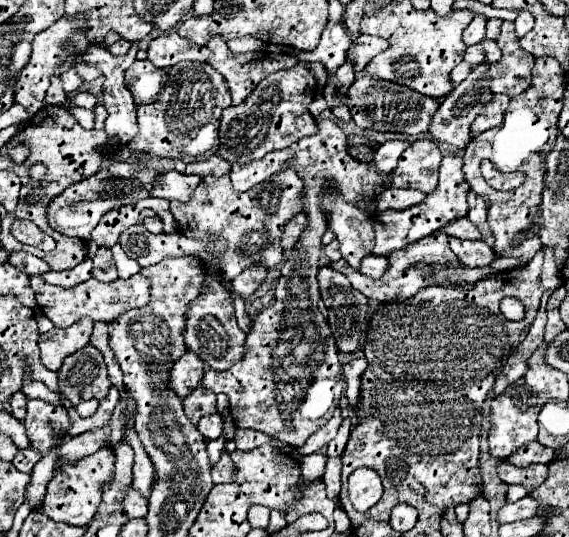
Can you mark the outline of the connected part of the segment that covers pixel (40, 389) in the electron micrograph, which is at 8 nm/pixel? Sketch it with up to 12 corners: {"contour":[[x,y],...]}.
{"contour":[[24,380],[22,392],[50,404],[60,404],[44,384]]}

